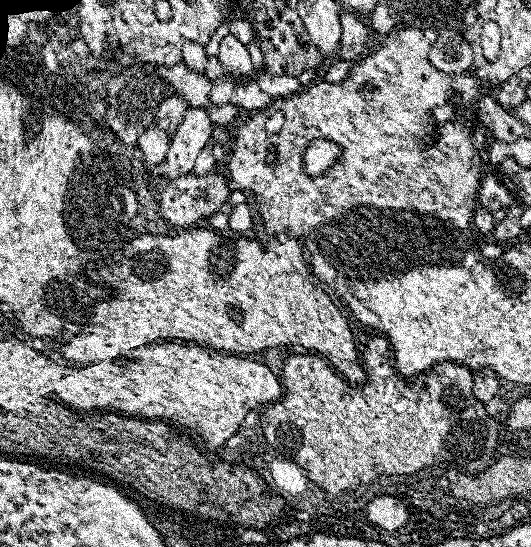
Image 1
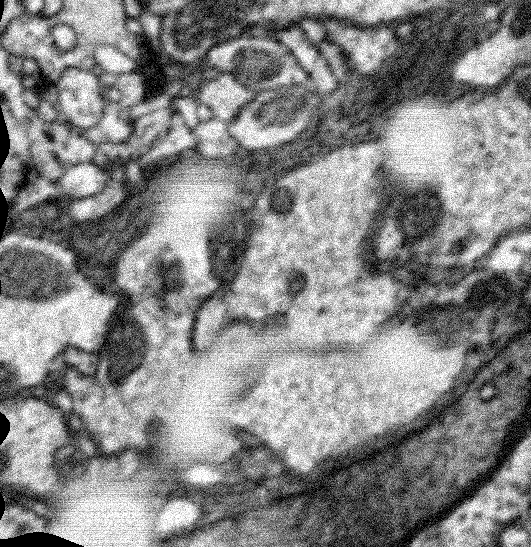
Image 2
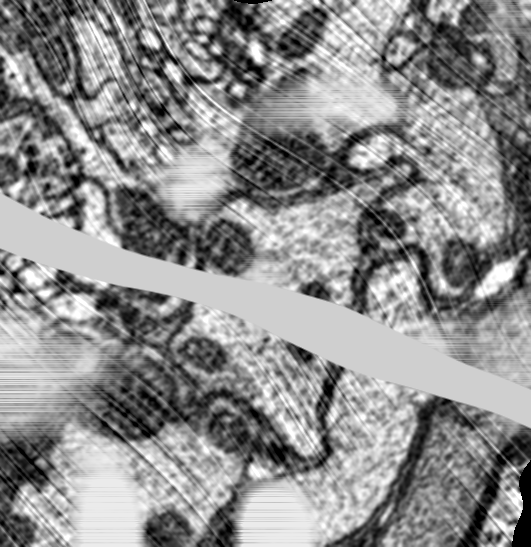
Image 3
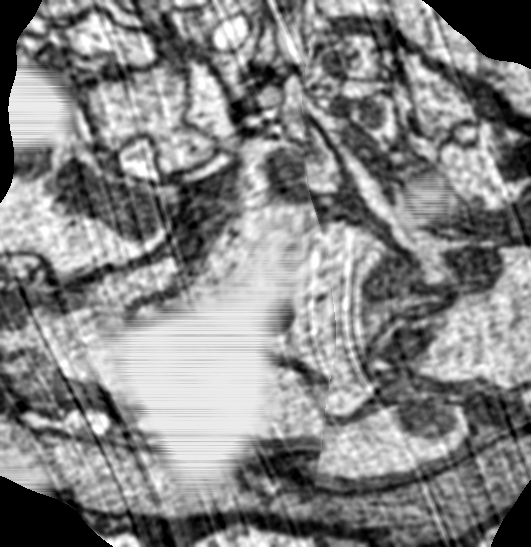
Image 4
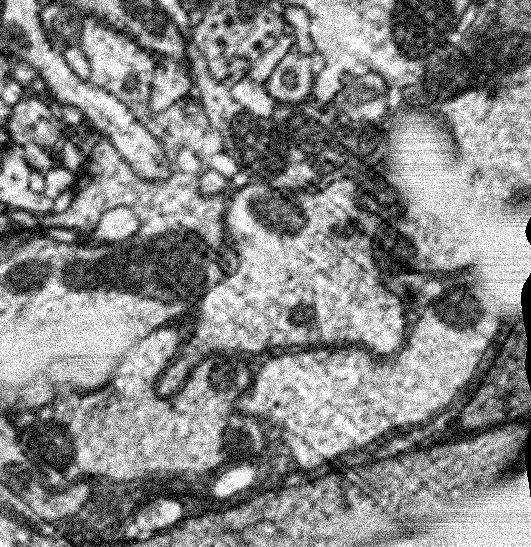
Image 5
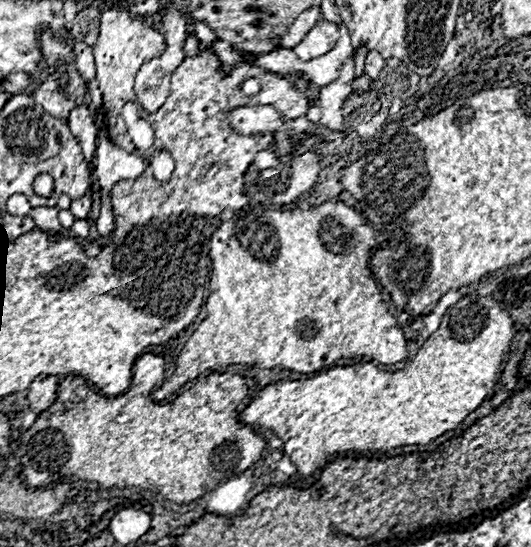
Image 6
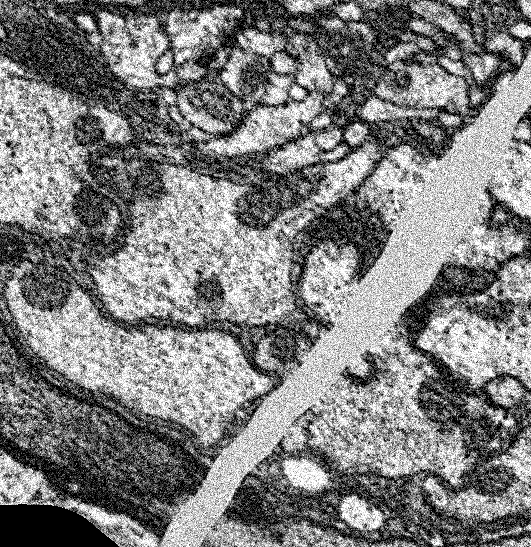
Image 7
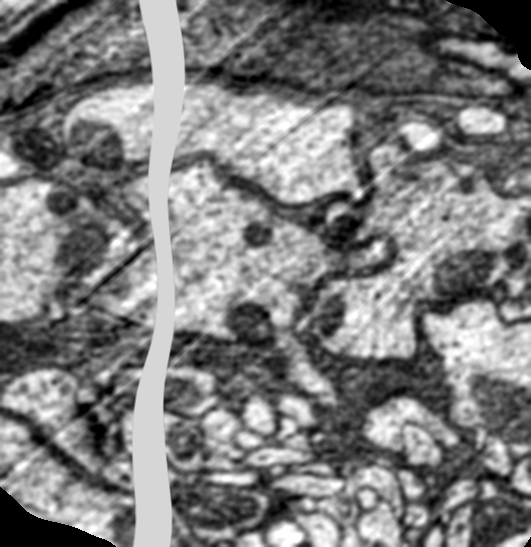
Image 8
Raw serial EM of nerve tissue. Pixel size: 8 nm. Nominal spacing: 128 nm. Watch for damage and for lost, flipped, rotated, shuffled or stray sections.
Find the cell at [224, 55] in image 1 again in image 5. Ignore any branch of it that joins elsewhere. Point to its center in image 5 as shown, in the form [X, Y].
[291, 81]

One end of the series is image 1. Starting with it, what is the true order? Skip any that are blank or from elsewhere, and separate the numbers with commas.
1, 6, 3, 5, 4, 7, 8, 2

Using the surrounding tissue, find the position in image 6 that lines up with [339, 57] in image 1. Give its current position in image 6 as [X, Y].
[179, 22]

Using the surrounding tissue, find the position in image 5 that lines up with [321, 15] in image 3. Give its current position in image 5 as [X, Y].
[20, 286]

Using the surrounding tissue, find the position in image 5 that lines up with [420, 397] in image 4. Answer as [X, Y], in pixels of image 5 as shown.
[438, 290]

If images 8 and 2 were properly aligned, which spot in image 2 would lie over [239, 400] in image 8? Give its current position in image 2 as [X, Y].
[247, 128]

